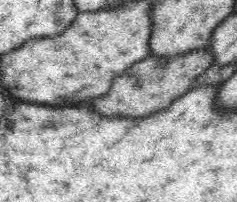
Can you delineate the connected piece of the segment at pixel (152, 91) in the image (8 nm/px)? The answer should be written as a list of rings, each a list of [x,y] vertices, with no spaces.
[[[205,47],[193,50],[192,53],[178,54],[174,57],[148,57],[132,64],[128,72],[122,72],[110,92],[106,96],[99,96],[92,102],[92,108],[100,108],[100,112],[110,112],[126,117],[148,116],[160,109],[168,108],[174,99],[178,99],[188,92],[196,78],[215,62],[215,51]]]

